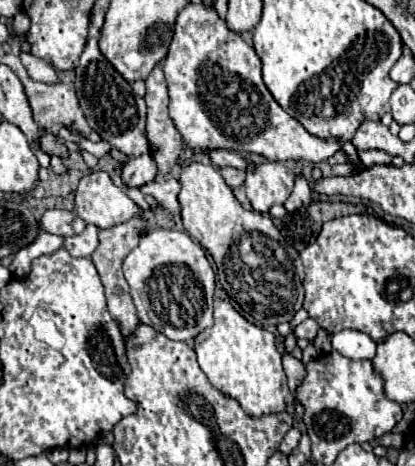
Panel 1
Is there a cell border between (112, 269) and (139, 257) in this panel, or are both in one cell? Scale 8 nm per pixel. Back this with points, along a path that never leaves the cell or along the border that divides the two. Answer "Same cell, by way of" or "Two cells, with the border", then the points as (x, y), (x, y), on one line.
Two cells, with the border (141, 323), (129, 293), (129, 284), (123, 275), (123, 263), (126, 256), (139, 244), (143, 233)

